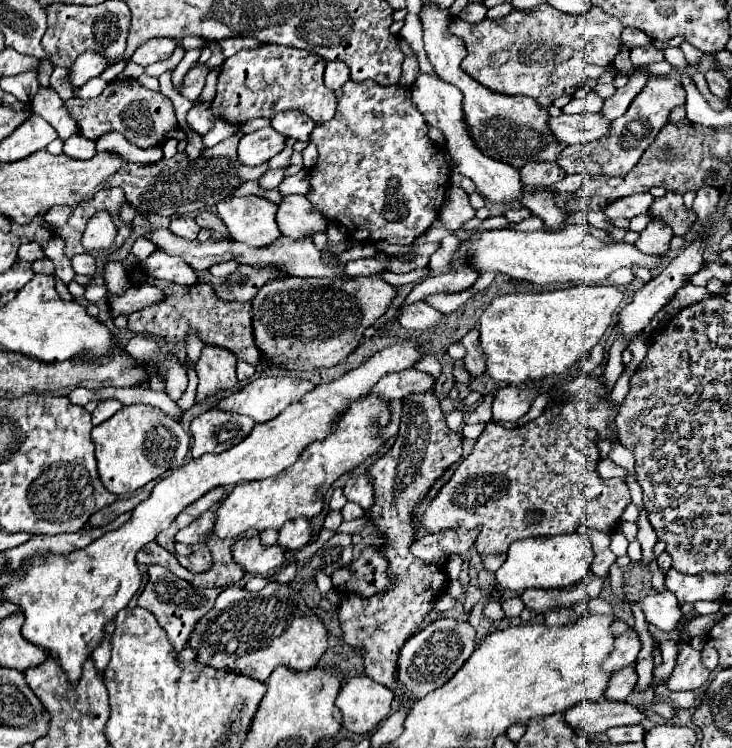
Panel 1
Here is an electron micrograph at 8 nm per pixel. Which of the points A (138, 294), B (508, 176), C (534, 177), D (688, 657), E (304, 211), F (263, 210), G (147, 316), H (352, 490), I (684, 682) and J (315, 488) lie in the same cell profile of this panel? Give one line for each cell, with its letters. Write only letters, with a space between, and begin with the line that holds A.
A
B
C
D I
E
F
G
H
J

